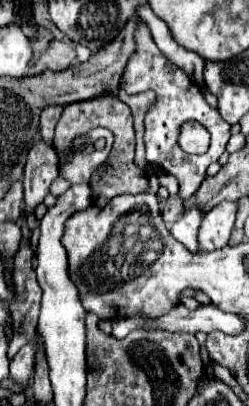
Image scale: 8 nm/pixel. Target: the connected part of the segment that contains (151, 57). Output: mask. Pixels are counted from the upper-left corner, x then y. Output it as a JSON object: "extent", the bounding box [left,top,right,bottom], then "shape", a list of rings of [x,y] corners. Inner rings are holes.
{"extent":[123,22,229,198],"shape":[[[139,22],[135,28],[135,52],[131,54],[125,74],[123,74],[123,86],[127,94],[139,94],[145,90],[155,92],[155,102],[149,106],[145,114],[145,150],[147,150],[147,162],[153,166],[173,174],[179,180],[179,196],[189,198],[197,192],[201,186],[201,180],[205,178],[205,170],[209,164],[217,162],[217,158],[225,152],[225,144],[229,140],[229,124],[221,120],[219,112],[207,104],[203,98],[203,92],[197,84],[191,82],[187,72],[173,64],[153,42],[153,36],[145,22]],[[193,118],[199,118],[199,124],[203,124],[211,134],[211,146],[209,152],[199,156],[189,156],[179,148],[179,130],[185,122],[191,122]]]}

